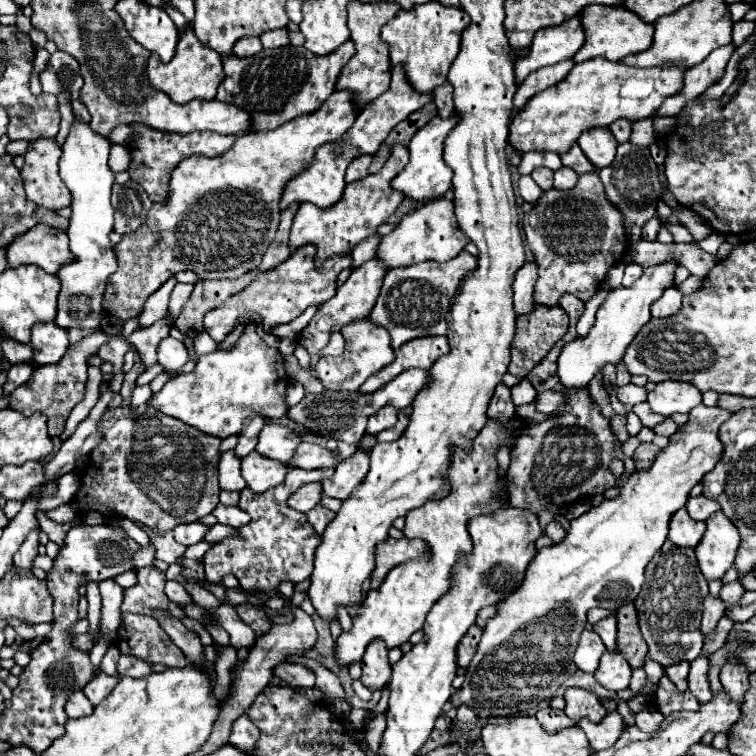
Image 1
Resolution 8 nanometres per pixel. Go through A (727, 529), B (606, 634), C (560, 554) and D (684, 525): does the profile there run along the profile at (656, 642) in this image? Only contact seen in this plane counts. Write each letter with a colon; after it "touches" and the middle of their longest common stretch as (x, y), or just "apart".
A: touches (699, 566)
B: apart
C: touches (646, 567)
D: touches (679, 545)

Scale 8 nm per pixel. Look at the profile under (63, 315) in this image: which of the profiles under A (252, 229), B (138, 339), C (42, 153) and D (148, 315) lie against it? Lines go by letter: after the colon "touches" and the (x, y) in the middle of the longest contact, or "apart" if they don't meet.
A: touches (107, 278)
B: apart
C: touches (61, 178)
D: apart

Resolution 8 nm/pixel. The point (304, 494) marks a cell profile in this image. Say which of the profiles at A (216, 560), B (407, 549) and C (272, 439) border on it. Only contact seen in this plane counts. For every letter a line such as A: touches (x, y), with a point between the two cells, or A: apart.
A: touches (295, 491)
B: apart
C: apart

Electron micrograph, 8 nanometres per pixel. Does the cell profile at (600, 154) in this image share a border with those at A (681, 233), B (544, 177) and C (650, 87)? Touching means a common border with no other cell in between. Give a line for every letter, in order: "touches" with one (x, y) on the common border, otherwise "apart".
A: apart
B: apart
C: touches (590, 130)

